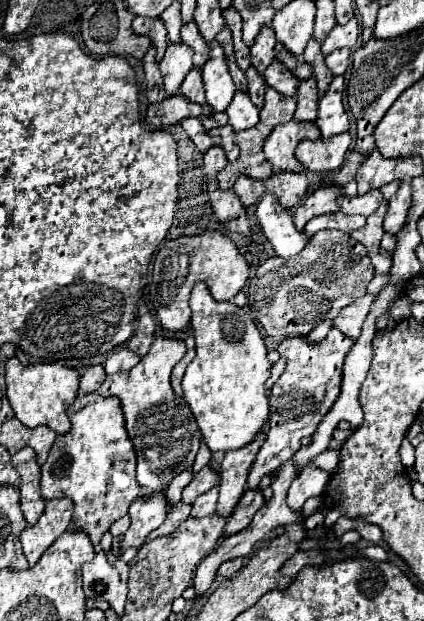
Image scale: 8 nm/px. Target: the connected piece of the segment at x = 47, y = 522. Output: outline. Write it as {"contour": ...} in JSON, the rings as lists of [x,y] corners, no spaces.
{"contour":[[[56,499],[56,501],[46,501],[46,509],[42,513],[42,517],[38,519],[36,525],[28,525],[22,535],[20,535],[20,543],[22,543],[22,551],[30,563],[30,567],[34,567],[38,563],[38,559],[42,557],[42,553],[68,529],[70,517],[72,517],[72,503],[70,499]]]}

